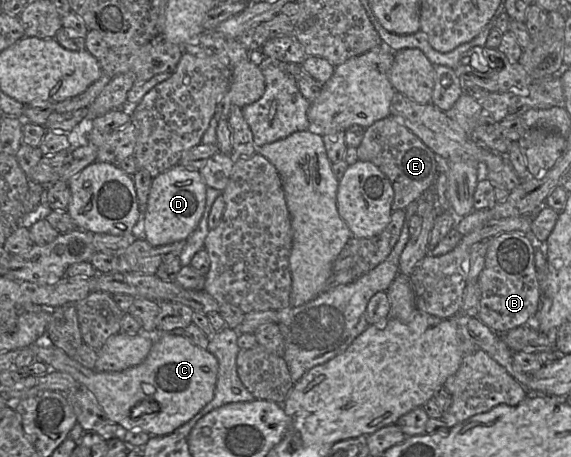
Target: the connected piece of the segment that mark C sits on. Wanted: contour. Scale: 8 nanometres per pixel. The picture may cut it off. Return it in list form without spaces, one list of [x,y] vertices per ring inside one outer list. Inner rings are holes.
[[[162,333],[160,339],[153,343],[147,357],[139,365],[119,372],[97,372],[84,367],[69,357],[63,350],[55,346],[29,346],[33,349],[36,360],[45,363],[50,370],[67,373],[80,385],[85,387],[95,398],[100,408],[109,420],[116,423],[121,431],[142,430],[151,436],[166,436],[191,420],[214,397],[218,373],[218,360],[209,351],[193,344],[185,336],[176,336],[171,333]],[[142,401],[154,401],[159,409],[156,412],[145,414],[137,418],[131,417],[131,409]]]

